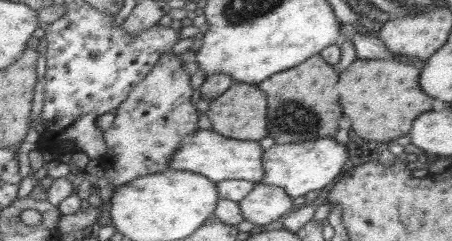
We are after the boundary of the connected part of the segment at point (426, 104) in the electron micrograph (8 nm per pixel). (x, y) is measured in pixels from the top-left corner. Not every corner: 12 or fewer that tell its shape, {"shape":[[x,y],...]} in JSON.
{"shape":[[357,59],[337,94],[357,136],[395,141],[431,111],[421,67]]}

